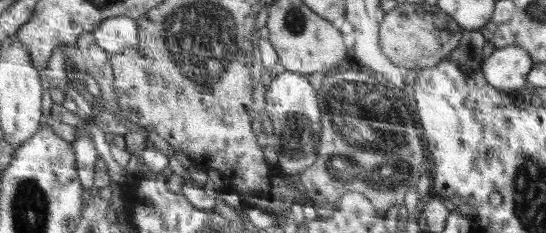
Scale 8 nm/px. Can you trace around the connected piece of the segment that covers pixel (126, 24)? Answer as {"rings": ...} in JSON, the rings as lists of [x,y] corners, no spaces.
{"rings":[[[130,16],[106,20],[94,33],[97,42],[111,55],[138,48],[141,42],[139,21]]]}

